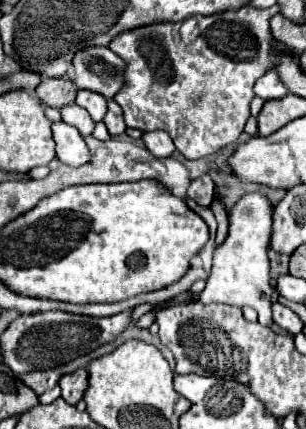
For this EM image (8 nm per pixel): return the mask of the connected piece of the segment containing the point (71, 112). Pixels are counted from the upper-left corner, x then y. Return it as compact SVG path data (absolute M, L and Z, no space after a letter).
M75 103L65 105L65 107L61 109L61 119L63 119L65 123L69 123L69 125L77 127L77 129L79 129L79 133L81 133L83 137L91 135L91 133L93 133L93 129L95 129L95 123L93 123L93 119L89 119L87 111L85 111L83 107L77 107Z

